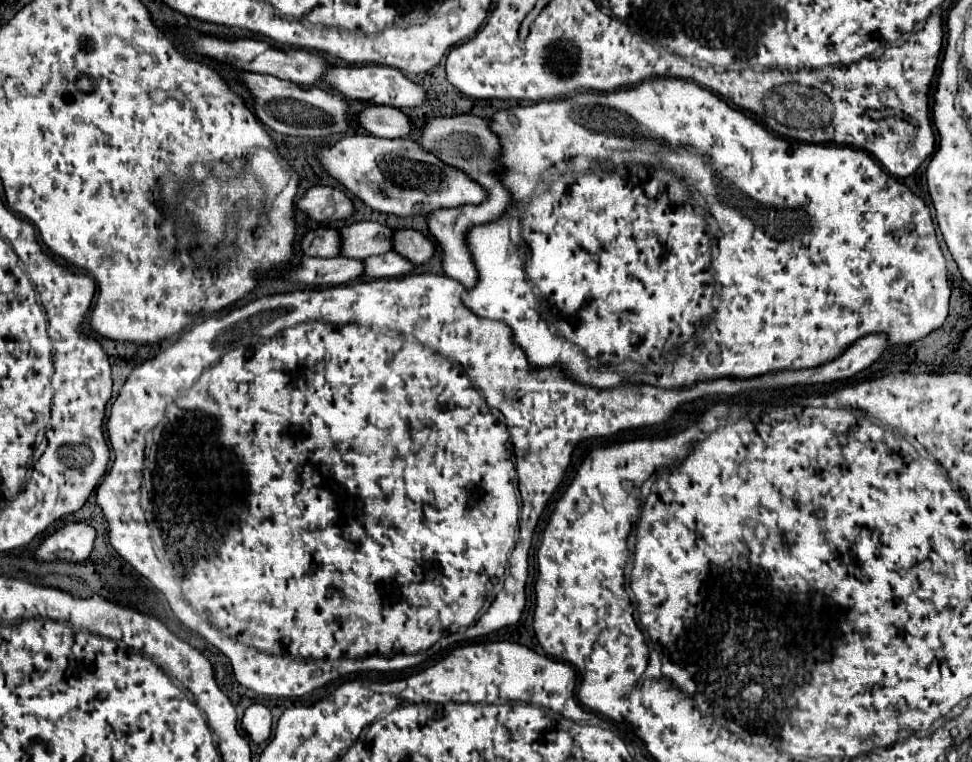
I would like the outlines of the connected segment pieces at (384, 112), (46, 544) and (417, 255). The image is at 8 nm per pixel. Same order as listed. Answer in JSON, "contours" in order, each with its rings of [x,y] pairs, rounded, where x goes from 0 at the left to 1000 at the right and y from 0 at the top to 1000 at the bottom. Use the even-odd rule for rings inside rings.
{"contours":[[[[380,138],[376,140],[367,154],[365,161],[376,169],[378,175],[386,180],[398,180],[398,182],[408,182],[408,180],[419,180],[423,175],[423,159],[419,151],[415,151],[406,140],[396,140],[396,138]]],[[[71,686],[50,702],[36,723],[36,736],[83,739],[92,731],[98,710],[98,694],[87,686]]],[[[408,301],[404,303],[404,324],[408,335],[415,335],[425,348],[435,348],[448,335],[445,314],[433,308],[427,301]]]]}

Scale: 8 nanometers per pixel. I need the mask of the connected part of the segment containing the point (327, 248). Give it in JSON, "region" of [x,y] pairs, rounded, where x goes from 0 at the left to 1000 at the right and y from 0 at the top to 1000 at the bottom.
{"region":[[[328,298],[312,308],[310,329],[316,337],[347,337],[351,324],[349,303],[343,298]]]}

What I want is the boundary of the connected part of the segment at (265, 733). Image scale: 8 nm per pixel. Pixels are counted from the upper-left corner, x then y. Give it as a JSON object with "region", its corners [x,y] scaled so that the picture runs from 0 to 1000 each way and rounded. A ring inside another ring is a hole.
{"region":[[[258,925],[254,928],[252,938],[250,938],[250,946],[248,946],[248,954],[250,959],[258,967],[258,972],[262,975],[271,975],[277,970],[279,965],[279,951],[281,951],[281,944],[279,944],[279,936],[273,925]]]}

